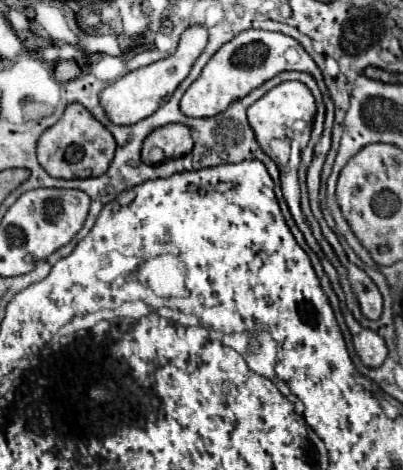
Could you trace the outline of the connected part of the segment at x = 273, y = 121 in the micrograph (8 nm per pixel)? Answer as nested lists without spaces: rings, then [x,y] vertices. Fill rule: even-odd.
[[[283,82],[283,84],[275,86],[263,98],[259,98],[253,106],[249,106],[249,110],[247,110],[249,126],[253,128],[255,138],[257,138],[259,146],[261,146],[261,150],[269,158],[279,160],[275,156],[275,150],[273,150],[273,140],[289,140],[289,156],[287,156],[285,162],[281,162],[281,168],[279,168],[279,172],[281,172],[281,190],[283,190],[283,196],[287,200],[287,206],[289,206],[289,210],[291,210],[291,214],[293,214],[299,230],[305,236],[305,242],[319,256],[319,254],[323,254],[323,250],[319,248],[319,244],[315,242],[315,238],[311,234],[311,228],[303,220],[303,212],[301,212],[301,206],[299,206],[299,180],[297,180],[297,168],[299,168],[299,160],[301,160],[301,150],[309,142],[313,118],[315,118],[315,100],[313,100],[309,88],[305,84],[301,84],[301,82]],[[295,126],[297,126],[297,134],[293,130]]]

